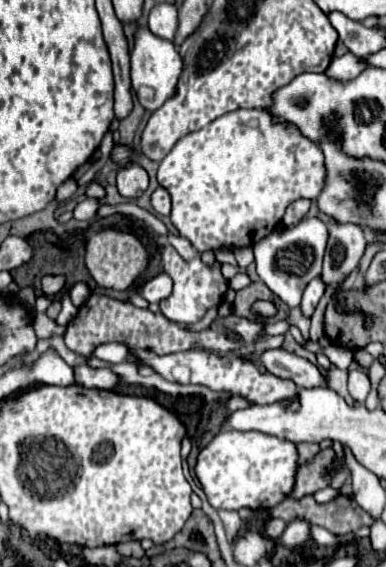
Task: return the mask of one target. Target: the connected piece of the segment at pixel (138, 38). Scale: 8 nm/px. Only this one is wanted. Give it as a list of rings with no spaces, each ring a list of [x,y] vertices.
[[[138,28],[136,36],[134,36],[134,48],[132,48],[130,56],[132,56],[132,88],[138,90],[140,86],[150,86],[156,92],[152,100],[144,100],[140,104],[146,110],[158,110],[176,90],[176,82],[178,82],[178,76],[182,72],[180,54],[176,52],[172,42],[154,36],[148,28]]]

